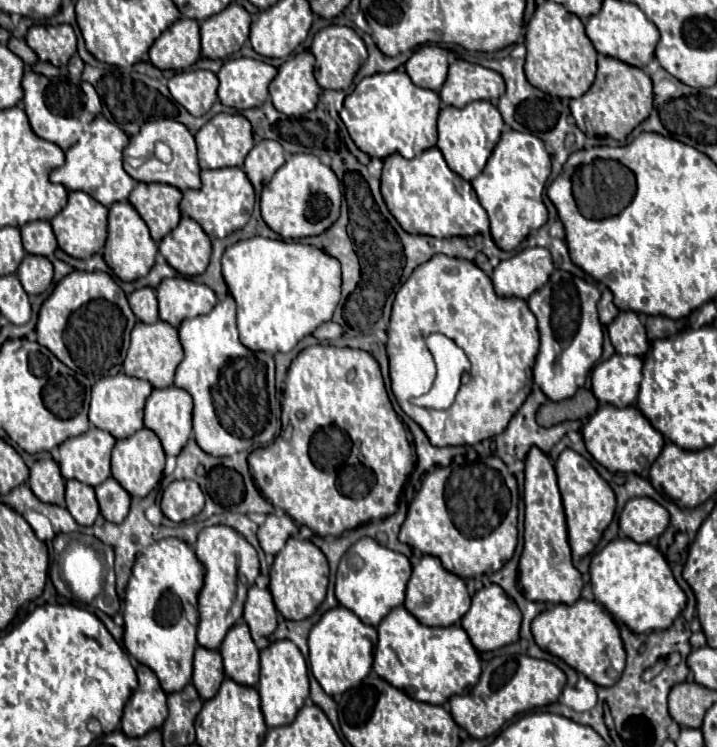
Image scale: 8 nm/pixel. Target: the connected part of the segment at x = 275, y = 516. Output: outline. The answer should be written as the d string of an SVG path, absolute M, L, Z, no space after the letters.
M275 511L267 515L265 523L257 531L257 537L259 537L259 545L263 547L263 551L275 555L277 551L281 551L285 541L293 537L295 533L299 533L299 527L295 525L295 521L289 515Z

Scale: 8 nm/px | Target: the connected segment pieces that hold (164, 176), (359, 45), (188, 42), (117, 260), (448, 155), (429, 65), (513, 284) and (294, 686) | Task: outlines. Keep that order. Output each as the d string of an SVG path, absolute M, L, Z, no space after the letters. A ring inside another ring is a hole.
M161 118L147 121L141 131L131 137L129 145L126 147L132 155L132 166L124 161L123 167L135 181L143 181L143 183L167 183L173 185L181 191L187 189L199 189L201 187L201 179L199 179L199 165L197 165L197 147L195 147L195 139L189 133L189 129L174 118ZM157 147L158 153L165 147L167 155L171 156L171 160L167 163L159 160L154 156Z
M329 25L325 29L321 29L315 37L313 37L313 45L311 45L311 53L315 55L317 63L315 63L315 77L317 83L323 89L349 89L353 85L353 77L359 71L359 67L368 57L365 43L351 27L341 27L341 25Z
M181 17L167 27L149 49L149 61L159 69L185 71L201 57L201 35L195 19Z
M129 201L113 203L108 213L107 243L105 243L105 253L103 259L107 265L115 271L115 275L123 281L135 281L139 277L145 277L151 267L155 265L155 255L157 255L157 243L153 241L145 221L137 213L137 209Z
M473 101L473 103L465 105L463 109L443 105L441 113L439 113L439 141L437 141L437 147L441 149L447 165L457 175L461 175L465 181L471 181L483 171L495 143L499 141L503 125L505 123L503 123L501 113L489 101Z
M423 45L405 63L407 75L417 87L439 91L447 79L447 55L449 51L439 45Z
M529 247L519 251L515 257L501 261L491 279L497 295L527 299L547 283L551 271L551 253L545 247Z
M281 639L261 649L261 679L257 691L261 695L261 711L269 727L289 725L295 719L299 707L309 697L307 661L295 643L289 643L289 639Z

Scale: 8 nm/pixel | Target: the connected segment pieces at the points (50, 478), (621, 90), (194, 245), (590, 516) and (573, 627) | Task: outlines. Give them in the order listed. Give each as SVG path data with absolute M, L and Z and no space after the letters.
M39 459L31 467L29 487L33 493L53 505L65 505L65 477L59 471L59 465L53 459Z
M599 55L597 61L597 77L591 89L569 103L571 115L575 117L577 127L587 137L613 137L617 141L625 141L627 135L649 117L653 109L653 87L649 75L633 65L627 65L615 57Z
M183 215L179 225L161 241L159 251L177 273L201 275L209 265L211 239L197 221Z
M565 449L559 455L559 459L555 461L555 471L557 471L557 481L559 481L565 517L567 517L569 545L573 551L573 559L577 561L595 549L597 541L601 539L601 533L611 523L617 505L615 493L609 487L609 483L593 469L593 465L573 449Z
M579 599L573 605L557 603L551 609L537 615L537 619L533 619L531 631L535 643L541 649L561 657L567 665L571 665L577 673L591 679L595 685L609 687L617 683L617 679L623 675L625 649L621 643L619 629L613 617L597 601Z

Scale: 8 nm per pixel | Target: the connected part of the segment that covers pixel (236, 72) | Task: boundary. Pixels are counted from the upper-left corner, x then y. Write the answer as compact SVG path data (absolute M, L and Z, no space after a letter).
M227 59L217 73L217 95L223 105L233 107L237 111L259 107L267 99L267 87L275 73L277 69L273 65L257 59Z

